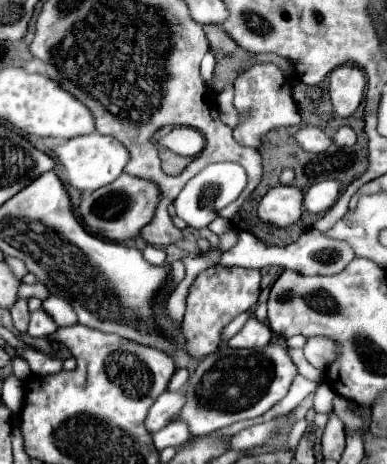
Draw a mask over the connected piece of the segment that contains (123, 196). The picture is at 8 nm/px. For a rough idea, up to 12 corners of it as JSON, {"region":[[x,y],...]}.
{"region":[[131,174],[85,194],[79,216],[105,240],[139,236],[159,186]]}

